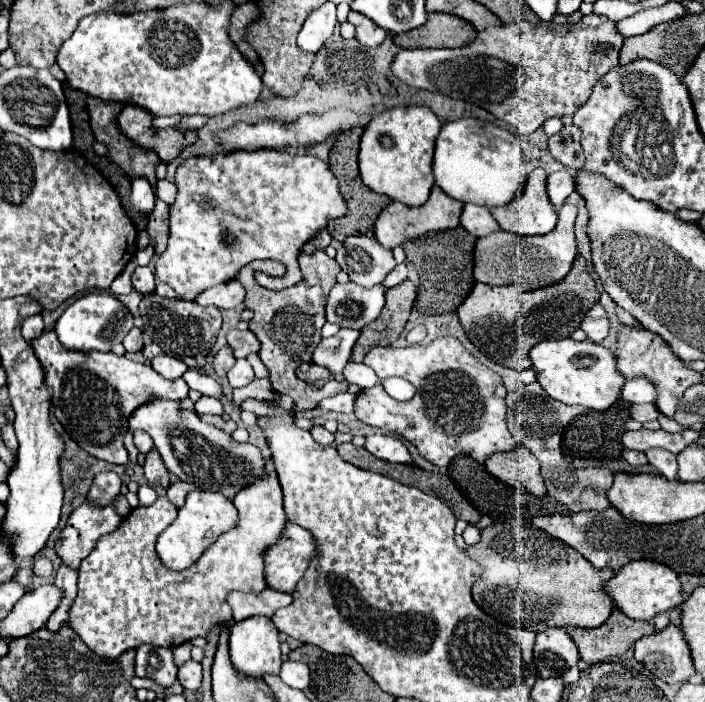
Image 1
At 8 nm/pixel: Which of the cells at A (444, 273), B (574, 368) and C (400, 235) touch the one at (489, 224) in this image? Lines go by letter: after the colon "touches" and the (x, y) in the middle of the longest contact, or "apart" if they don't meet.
A: touches (468, 231)
B: apart
C: touches (461, 214)

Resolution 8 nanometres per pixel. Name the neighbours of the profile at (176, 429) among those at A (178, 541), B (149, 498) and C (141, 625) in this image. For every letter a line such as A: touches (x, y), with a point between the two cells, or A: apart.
A: touches (214, 491)
B: apart
C: touches (253, 482)

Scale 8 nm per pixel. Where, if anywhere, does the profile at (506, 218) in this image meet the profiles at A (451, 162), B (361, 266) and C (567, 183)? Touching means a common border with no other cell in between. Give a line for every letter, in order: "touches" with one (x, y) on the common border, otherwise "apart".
A: touches (513, 198)
B: apart
C: touches (548, 195)

